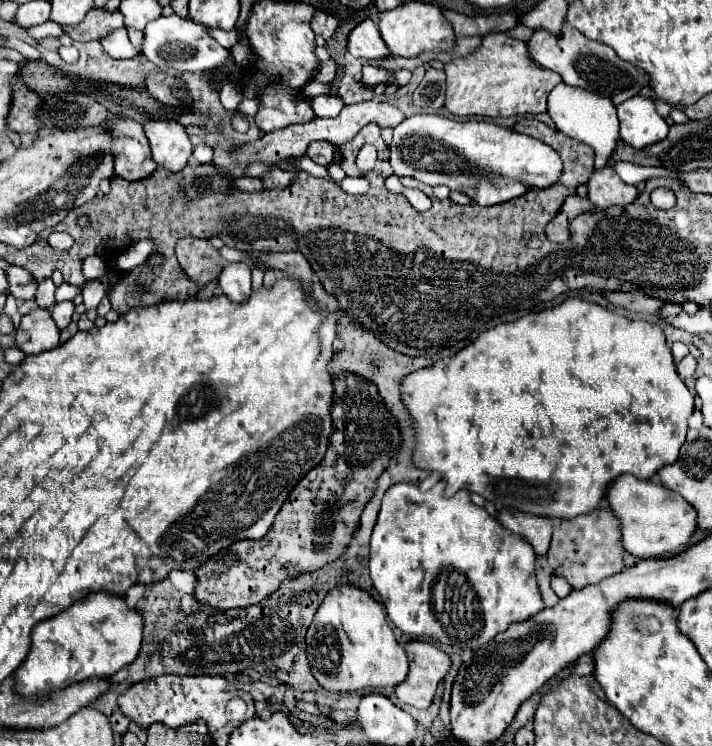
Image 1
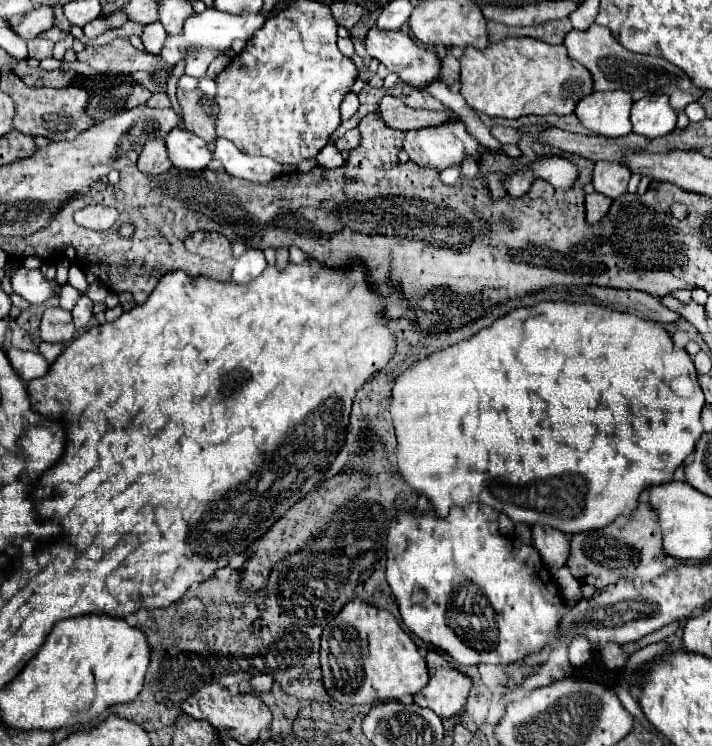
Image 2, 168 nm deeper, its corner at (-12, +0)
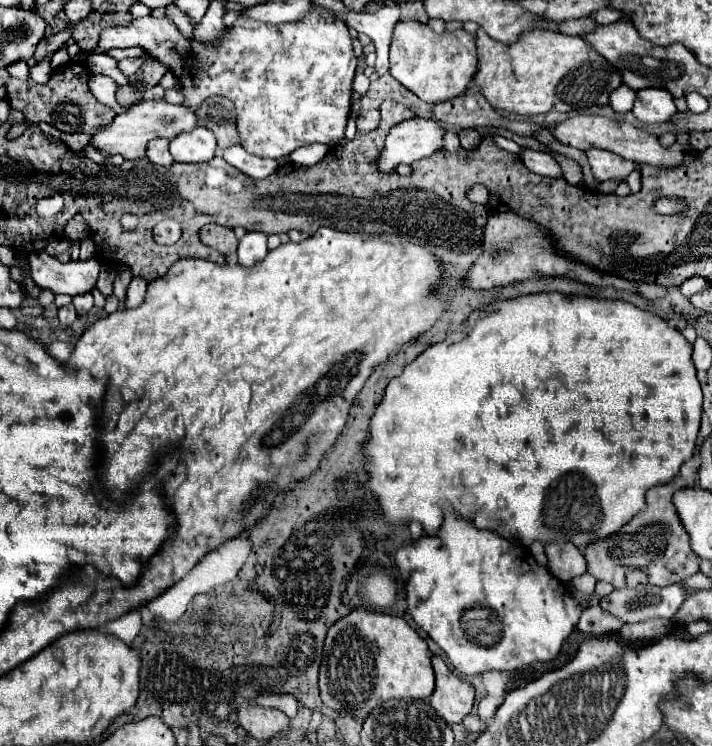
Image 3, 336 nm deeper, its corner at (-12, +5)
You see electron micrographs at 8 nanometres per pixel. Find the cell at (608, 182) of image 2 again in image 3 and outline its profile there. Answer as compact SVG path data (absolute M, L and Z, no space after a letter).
M590 148L586 150L592 174L598 182L606 182L606 180L624 180L636 166L634 162L628 162L608 150L600 150L600 148Z

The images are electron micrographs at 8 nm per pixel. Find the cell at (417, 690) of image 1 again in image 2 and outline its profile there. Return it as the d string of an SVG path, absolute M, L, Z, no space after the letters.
M438 653L428 655L428 669L430 683L414 695L414 703L430 707L440 719L454 719L466 707L466 697L472 687L470 677L450 667Z

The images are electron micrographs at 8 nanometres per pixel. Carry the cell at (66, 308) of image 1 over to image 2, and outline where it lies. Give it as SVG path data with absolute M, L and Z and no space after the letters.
M80 295L78 303L72 309L72 317L74 317L76 329L84 329L90 323L90 319L92 319L92 305L94 303L86 295Z

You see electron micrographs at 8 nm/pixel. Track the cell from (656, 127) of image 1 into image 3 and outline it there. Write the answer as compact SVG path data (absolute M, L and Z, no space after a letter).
M644 88L636 92L636 102L632 114L642 124L664 124L670 122L676 114L672 94L662 88Z

